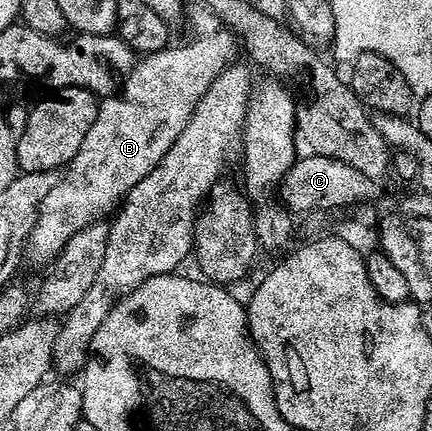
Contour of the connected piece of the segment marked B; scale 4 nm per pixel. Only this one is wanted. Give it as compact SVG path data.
M225 27L216 30L212 35L199 36L192 41L194 42L191 45L174 43L135 60L133 69L122 82L122 88L99 104L96 119L88 135L84 135L84 143L80 143L80 151L76 151L69 165L65 166L56 187L52 187L52 191L48 191L48 195L44 197L36 223L26 236L26 261L30 260L34 265L40 264L41 261L52 262L72 235L90 224L109 218L122 204L126 193L132 191L132 187L136 187L136 183L140 183L140 179L144 179L148 171L155 169L160 159L164 159L164 155L168 155L172 143L180 139L180 131L184 131L188 119L192 119L196 103L200 103L204 91L208 91L220 71L226 69L227 65L235 64L237 57L234 56L240 53L239 38Z

